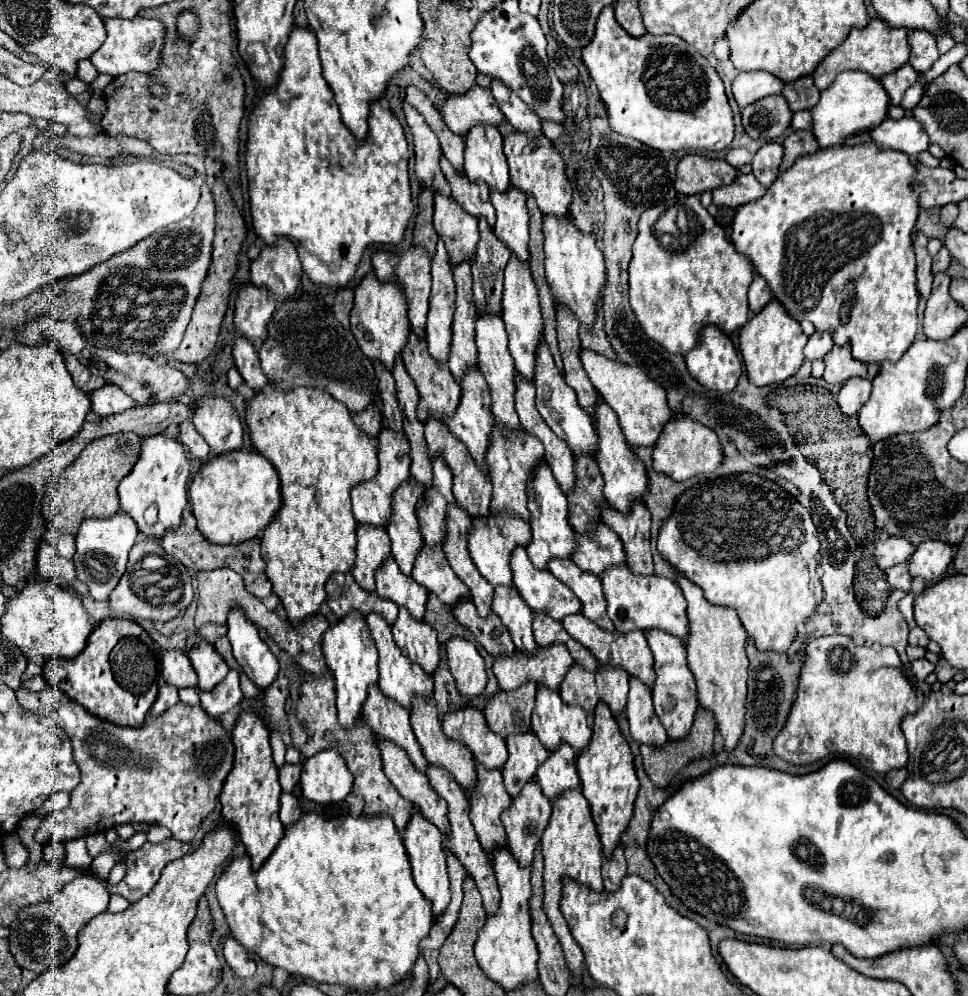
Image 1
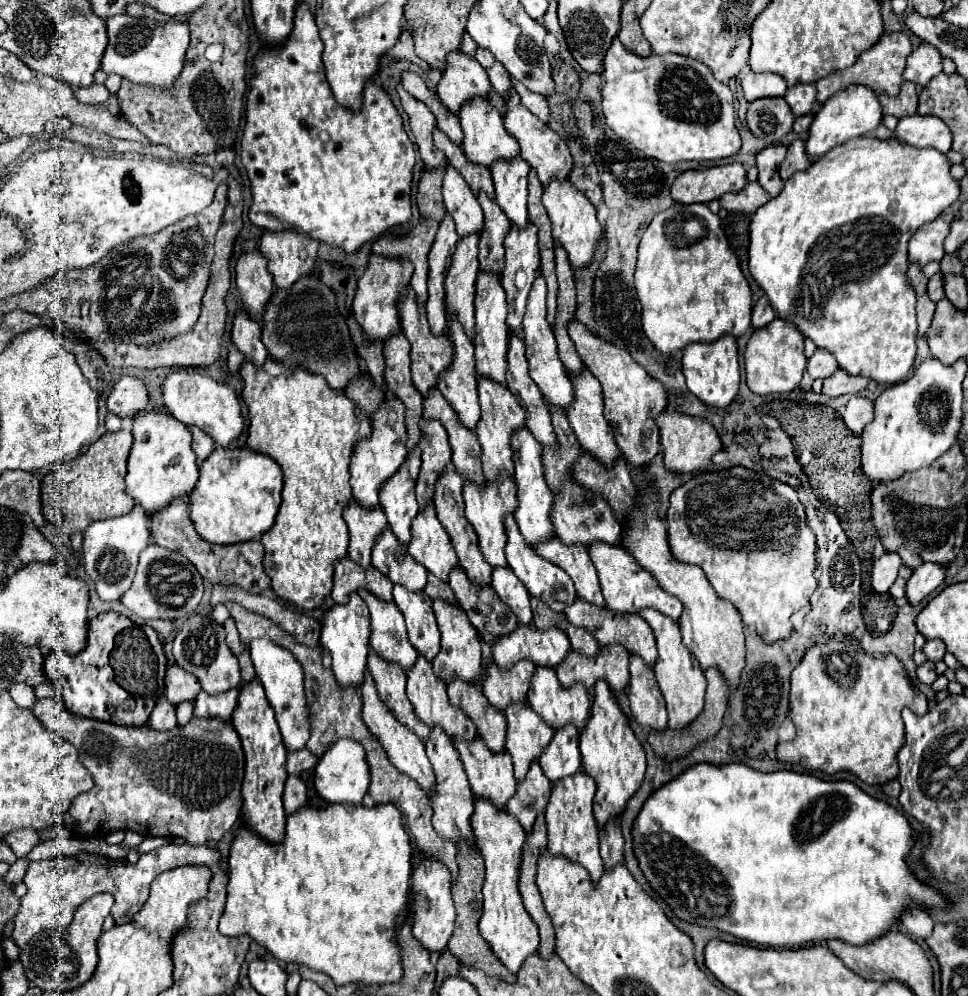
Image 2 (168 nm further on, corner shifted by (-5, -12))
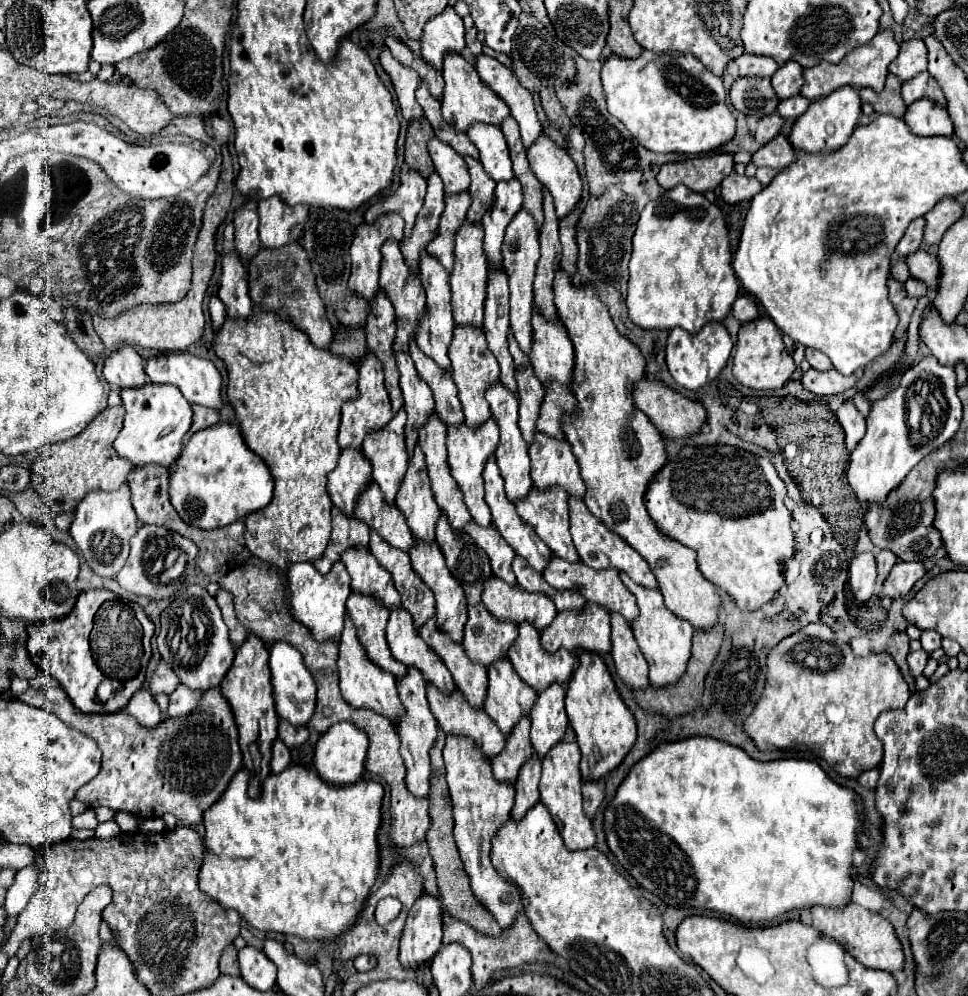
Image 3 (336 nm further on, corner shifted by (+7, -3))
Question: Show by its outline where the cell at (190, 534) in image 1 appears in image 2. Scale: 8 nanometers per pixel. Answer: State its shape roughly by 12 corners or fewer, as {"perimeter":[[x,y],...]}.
{"perimeter":[[182,496],[150,516],[156,544],[186,556],[202,578],[264,592],[260,540],[210,544]]}

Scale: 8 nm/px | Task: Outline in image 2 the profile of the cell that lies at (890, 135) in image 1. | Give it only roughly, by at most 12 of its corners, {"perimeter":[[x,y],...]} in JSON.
{"perimeter":[[908,116],[896,138],[914,148],[952,148],[950,128],[936,116]]}

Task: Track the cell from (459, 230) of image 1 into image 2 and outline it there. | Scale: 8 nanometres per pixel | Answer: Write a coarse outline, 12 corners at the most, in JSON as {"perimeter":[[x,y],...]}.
{"perimeter":[[448,166],[444,204],[458,236],[482,232],[484,214],[468,182]]}

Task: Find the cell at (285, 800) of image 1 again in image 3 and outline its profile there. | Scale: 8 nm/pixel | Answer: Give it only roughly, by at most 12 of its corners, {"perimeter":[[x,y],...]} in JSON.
{"perimeter":[[280,739],[272,745],[272,773],[290,765],[290,751]]}

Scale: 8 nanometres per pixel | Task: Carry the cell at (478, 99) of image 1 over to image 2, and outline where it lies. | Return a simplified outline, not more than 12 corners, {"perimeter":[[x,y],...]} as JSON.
{"perimeter":[[462,50],[448,54],[436,94],[458,114],[486,96],[488,76]]}

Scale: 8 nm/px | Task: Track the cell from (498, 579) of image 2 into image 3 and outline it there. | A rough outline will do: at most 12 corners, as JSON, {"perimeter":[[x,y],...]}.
{"perimeter":[[474,521],[466,533],[484,549],[492,573],[508,585],[516,585],[512,575],[514,551],[490,527]]}

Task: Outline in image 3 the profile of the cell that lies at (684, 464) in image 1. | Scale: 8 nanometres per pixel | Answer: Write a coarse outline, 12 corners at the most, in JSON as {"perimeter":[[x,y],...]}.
{"perimeter":[[638,381],[634,405],[664,439],[702,429],[706,409],[658,381]]}

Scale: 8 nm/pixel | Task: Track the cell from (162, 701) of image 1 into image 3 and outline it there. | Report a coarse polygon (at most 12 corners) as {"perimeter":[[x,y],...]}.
{"perimeter":[[140,689],[130,699],[126,711],[144,727],[162,721],[154,695]]}

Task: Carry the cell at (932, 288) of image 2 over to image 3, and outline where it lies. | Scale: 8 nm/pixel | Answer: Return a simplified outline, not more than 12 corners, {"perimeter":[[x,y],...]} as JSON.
{"perimeter":[[912,277],[904,283],[910,297],[924,297],[928,287]]}

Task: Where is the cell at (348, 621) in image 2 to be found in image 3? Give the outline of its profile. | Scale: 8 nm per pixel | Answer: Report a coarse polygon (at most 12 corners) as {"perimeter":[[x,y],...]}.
{"perimeter":[[288,567],[290,607],[318,643],[342,635],[350,575]]}

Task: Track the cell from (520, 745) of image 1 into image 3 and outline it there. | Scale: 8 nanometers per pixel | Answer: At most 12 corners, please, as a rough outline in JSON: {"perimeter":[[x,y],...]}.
{"perimeter":[[508,659],[488,667],[484,711],[504,737],[538,695]]}

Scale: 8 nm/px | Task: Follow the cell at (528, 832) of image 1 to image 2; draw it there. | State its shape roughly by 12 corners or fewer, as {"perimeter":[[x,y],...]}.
{"perimeter":[[532,760],[526,778],[506,808],[532,828],[546,808],[550,780],[538,760]]}

